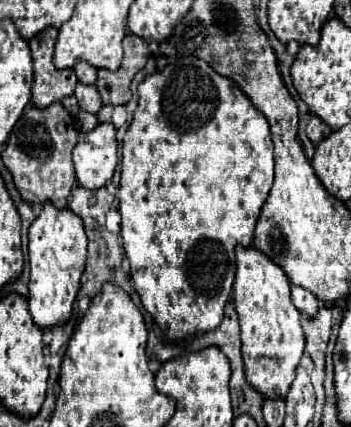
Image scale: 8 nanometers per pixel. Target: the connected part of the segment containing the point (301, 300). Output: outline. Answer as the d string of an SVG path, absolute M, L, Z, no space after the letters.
M291 287L291 299L293 299L295 307L301 313L305 313L307 317L317 315L317 311L319 311L319 299L311 291L307 291L303 287Z

